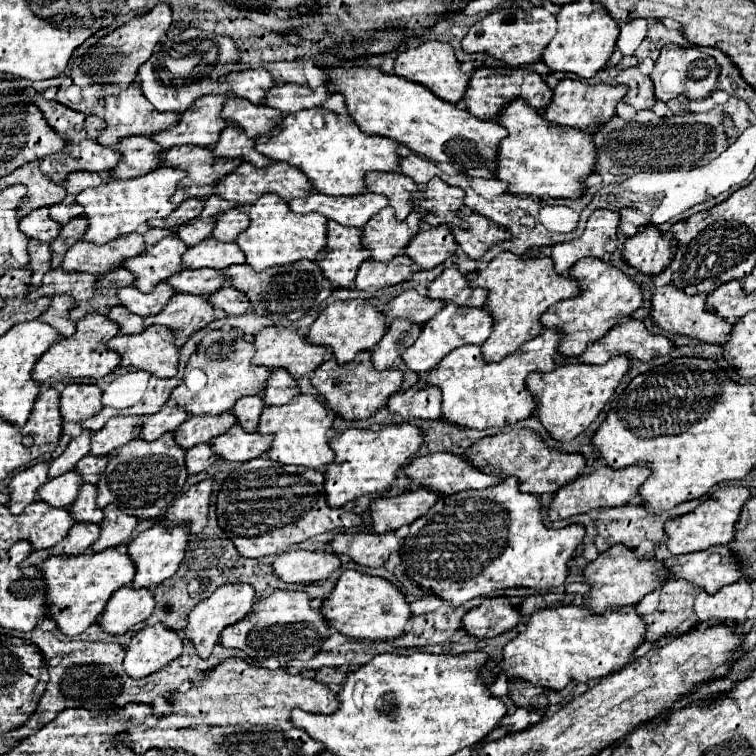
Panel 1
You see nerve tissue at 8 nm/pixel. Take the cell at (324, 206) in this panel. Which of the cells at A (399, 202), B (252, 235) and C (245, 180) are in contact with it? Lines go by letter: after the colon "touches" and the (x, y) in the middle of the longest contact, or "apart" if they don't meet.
A: touches (378, 193)
B: touches (306, 213)
C: touches (300, 197)

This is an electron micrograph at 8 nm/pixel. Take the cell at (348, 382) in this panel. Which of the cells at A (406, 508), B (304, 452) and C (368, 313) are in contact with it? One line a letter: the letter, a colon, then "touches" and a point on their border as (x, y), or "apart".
A: apart
B: touches (328, 404)
C: touches (354, 357)

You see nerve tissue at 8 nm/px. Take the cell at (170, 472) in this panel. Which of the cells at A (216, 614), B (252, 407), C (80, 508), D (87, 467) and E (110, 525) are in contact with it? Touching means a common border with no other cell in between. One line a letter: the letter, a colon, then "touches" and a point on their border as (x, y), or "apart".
A: apart
B: apart
C: touches (96, 498)
D: touches (104, 469)
E: touches (122, 510)

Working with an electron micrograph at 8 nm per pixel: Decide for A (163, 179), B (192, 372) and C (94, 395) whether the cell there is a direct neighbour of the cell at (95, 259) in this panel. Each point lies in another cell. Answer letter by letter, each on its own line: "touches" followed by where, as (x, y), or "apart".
A: touches (107, 241)
B: apart
C: apart

